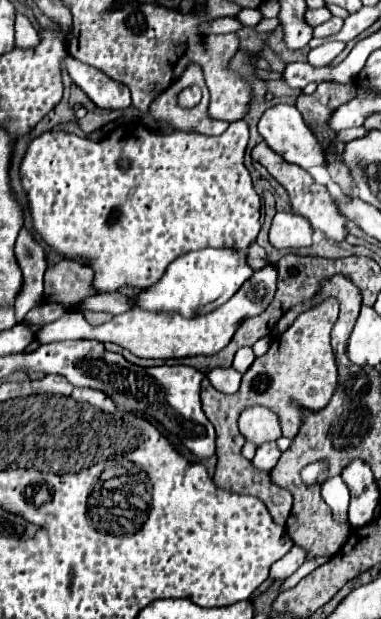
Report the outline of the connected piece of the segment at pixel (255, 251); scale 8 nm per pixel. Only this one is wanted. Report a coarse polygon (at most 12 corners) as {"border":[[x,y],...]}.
{"border":[[257,243],[249,245],[247,261],[257,271],[267,267],[265,249]]}

